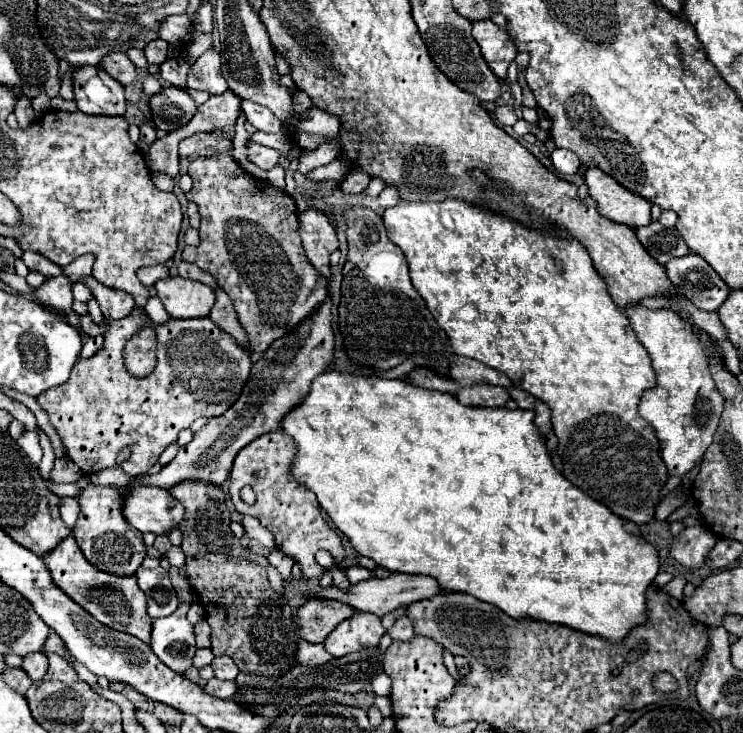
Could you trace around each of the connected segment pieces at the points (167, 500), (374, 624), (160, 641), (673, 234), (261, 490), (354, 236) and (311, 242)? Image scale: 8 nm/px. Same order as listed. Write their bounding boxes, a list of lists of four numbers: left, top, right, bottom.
[[125,486,185,536],[323,612,385,658],[151,602,195,674],[637,222,691,264],[229,430,345,580],[339,206,455,376],[299,206,337,280]]

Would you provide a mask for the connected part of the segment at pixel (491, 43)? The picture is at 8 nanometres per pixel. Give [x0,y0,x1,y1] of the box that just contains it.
[473,20,517,78]

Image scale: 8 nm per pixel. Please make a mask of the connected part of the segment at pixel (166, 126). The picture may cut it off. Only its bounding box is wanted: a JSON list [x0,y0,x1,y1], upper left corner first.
[149,86,197,132]

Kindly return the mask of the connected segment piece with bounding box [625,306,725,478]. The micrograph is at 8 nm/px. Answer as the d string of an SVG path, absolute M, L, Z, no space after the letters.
M629 306L625 314L629 322L635 322L637 338L647 348L657 376L657 386L641 394L639 414L655 430L661 458L669 470L669 476L683 478L703 460L705 450L711 446L725 398L719 394L709 374L707 358L699 338L673 310L647 310L643 306Z

